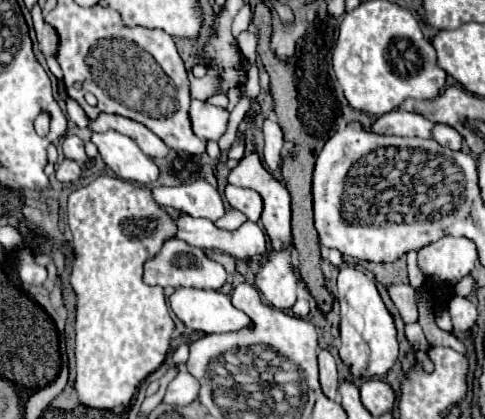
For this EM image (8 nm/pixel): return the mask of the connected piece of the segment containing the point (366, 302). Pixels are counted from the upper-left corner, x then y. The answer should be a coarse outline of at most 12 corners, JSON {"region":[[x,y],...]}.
{"region":[[355,267],[337,275],[339,355],[353,377],[399,355],[393,317]]}

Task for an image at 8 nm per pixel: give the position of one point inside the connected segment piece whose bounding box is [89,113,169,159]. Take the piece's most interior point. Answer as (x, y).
(150, 144)

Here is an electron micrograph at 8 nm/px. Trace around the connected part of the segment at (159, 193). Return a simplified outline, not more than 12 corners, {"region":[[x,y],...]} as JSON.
{"region":[[207,179],[151,191],[159,205],[217,221],[225,213]]}

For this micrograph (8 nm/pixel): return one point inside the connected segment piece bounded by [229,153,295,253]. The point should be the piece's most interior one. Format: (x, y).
(250, 172)

